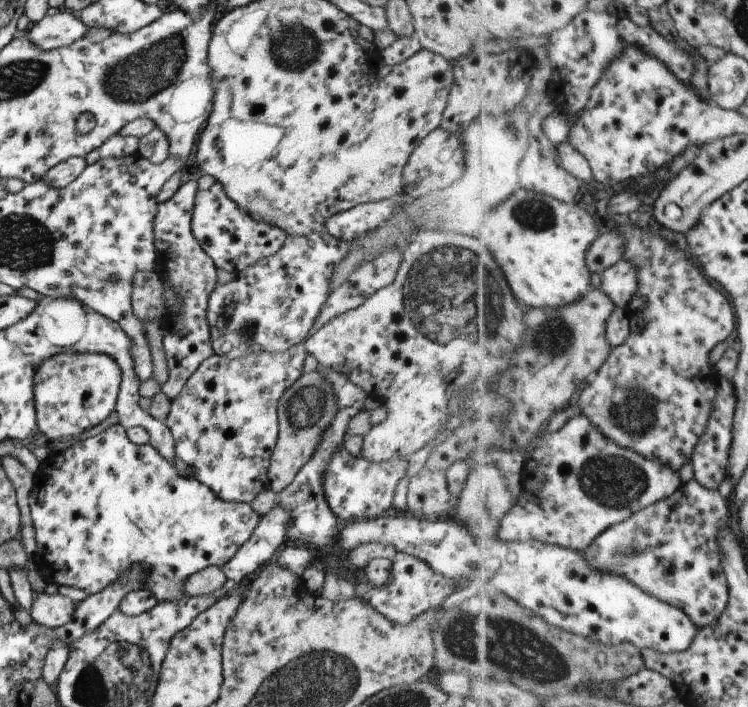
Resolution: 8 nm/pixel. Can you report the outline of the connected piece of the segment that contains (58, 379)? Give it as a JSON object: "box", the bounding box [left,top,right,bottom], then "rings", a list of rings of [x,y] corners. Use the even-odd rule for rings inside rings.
{"box":[34,354,122,442],"rings":[[[57,354],[38,364],[34,374],[34,406],[39,431],[51,442],[75,438],[106,420],[116,408],[122,377],[112,356]]]}

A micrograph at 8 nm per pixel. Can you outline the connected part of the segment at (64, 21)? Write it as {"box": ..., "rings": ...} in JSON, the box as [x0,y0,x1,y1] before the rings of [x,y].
{"box":[26,11,88,52],"rings":[[[59,11],[36,22],[26,37],[34,46],[48,52],[80,40],[87,36],[88,30],[82,19],[76,18],[71,11]]]}

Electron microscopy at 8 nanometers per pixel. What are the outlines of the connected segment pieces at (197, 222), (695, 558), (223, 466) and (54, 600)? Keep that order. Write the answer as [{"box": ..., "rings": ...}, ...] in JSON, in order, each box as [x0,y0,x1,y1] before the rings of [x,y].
[{"box":[191,174,286,275],"rings":[[[203,174],[197,183],[198,192],[196,192],[191,228],[200,248],[210,256],[218,269],[237,275],[244,268],[250,268],[260,260],[274,256],[282,248],[286,232],[274,225],[258,222],[246,212],[242,212],[242,209],[228,198],[222,184],[213,176]]]},{"box":[584,479,732,628],"rings":[[[696,479],[684,483],[674,496],[610,527],[584,553],[594,568],[636,582],[644,592],[689,613],[700,628],[712,627],[725,614],[732,595],[721,540],[728,522],[726,498]]]},{"box":[165,342,306,504],"rings":[[[302,342],[286,352],[256,353],[235,359],[212,355],[186,380],[178,396],[171,399],[165,423],[175,440],[175,455],[189,466],[190,476],[210,488],[218,498],[250,504],[268,487],[270,459],[279,433],[278,402],[282,393],[302,376],[306,355]]]},{"box":[30,592,76,628],"rings":[[[46,592],[35,593],[30,608],[30,616],[33,620],[48,628],[56,628],[70,622],[74,616],[76,603],[70,597],[60,593],[48,594]]]}]

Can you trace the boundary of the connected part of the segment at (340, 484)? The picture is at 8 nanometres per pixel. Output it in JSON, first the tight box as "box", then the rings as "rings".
{"box":[324,443,408,522],"rings":[[[342,443],[334,452],[330,464],[326,466],[326,476],[324,476],[326,502],[333,514],[346,522],[378,518],[393,506],[396,486],[399,479],[407,474],[407,468],[408,459],[406,458],[394,457],[380,463],[370,462],[366,458],[351,453],[345,447],[345,443]]]}

